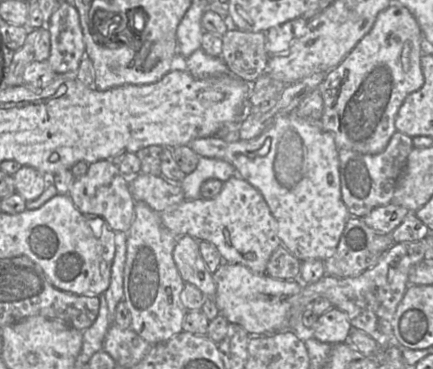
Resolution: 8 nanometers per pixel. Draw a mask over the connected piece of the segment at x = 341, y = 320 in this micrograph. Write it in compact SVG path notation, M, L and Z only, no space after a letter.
M332 307L318 317L310 335L322 343L335 345L348 342L351 329L346 313Z

